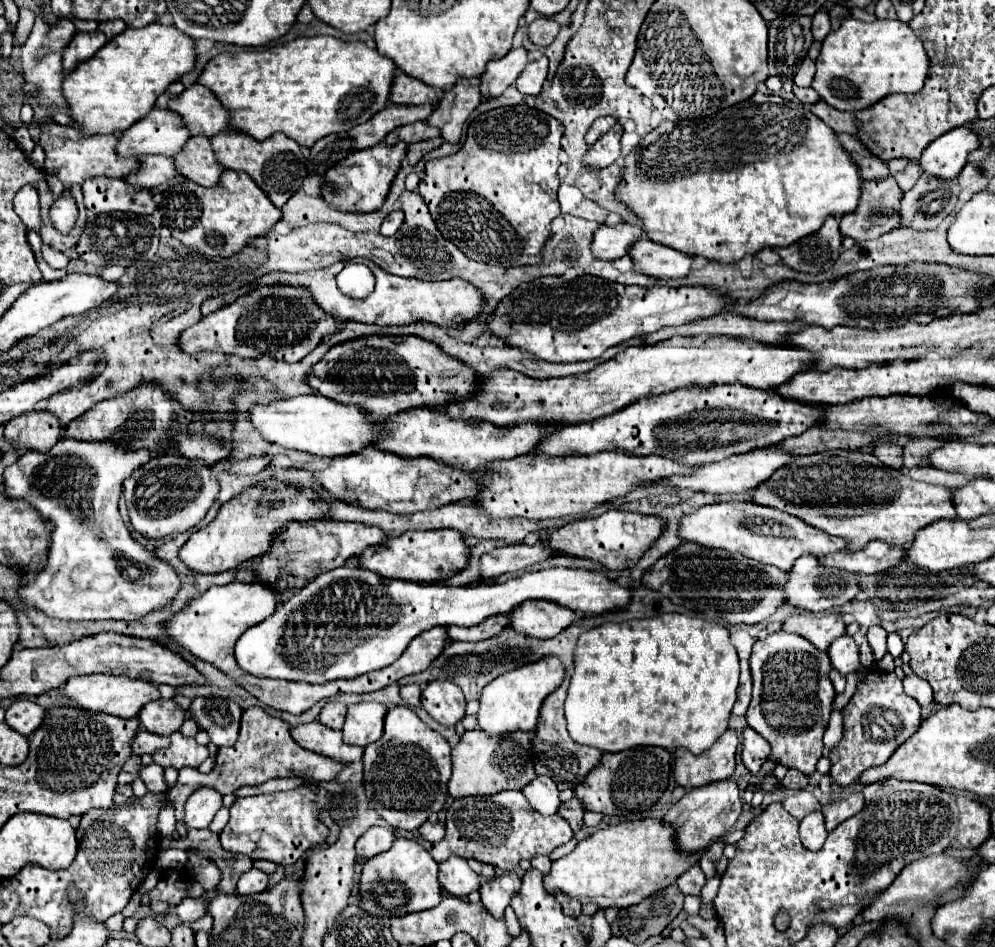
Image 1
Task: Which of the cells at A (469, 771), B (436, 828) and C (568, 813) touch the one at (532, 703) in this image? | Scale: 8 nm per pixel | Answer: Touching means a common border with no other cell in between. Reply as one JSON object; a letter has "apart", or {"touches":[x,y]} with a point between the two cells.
{"A":{"touches":[503,734]},"B":"apart","C":"apart"}

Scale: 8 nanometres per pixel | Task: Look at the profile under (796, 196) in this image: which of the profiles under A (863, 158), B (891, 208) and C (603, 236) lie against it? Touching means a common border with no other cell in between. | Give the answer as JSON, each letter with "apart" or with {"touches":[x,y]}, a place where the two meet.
{"A":{"touches":[849,156]},"B":{"touches":[857,204]},"C":{"touches":[643,231]}}

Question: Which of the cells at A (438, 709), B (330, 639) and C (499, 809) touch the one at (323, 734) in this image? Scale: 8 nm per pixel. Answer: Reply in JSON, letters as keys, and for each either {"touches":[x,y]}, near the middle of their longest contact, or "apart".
{"A":"apart","B":"apart","C":"apart"}

